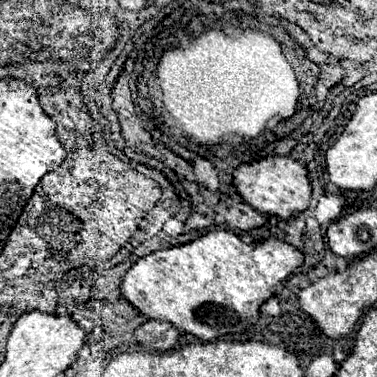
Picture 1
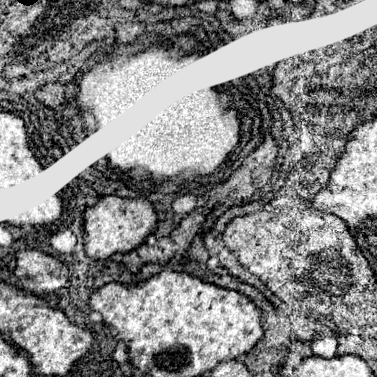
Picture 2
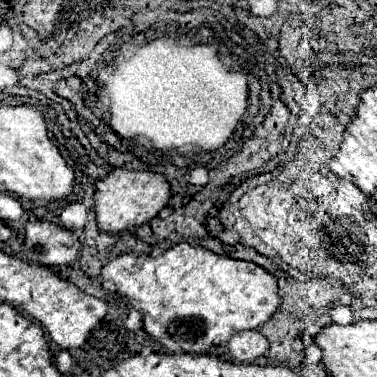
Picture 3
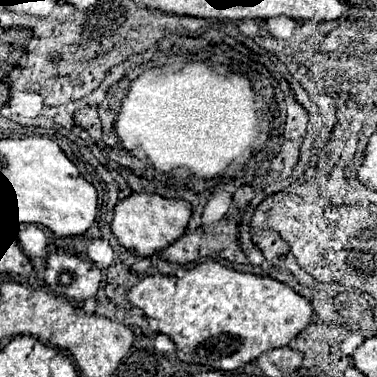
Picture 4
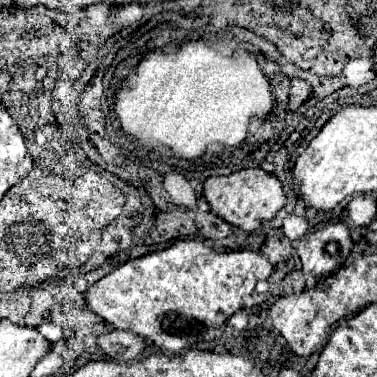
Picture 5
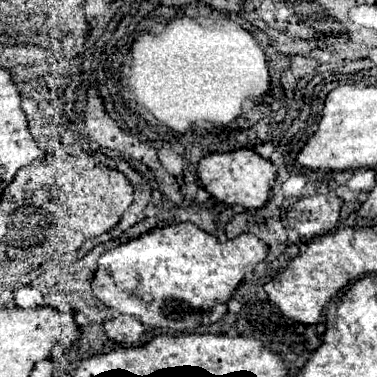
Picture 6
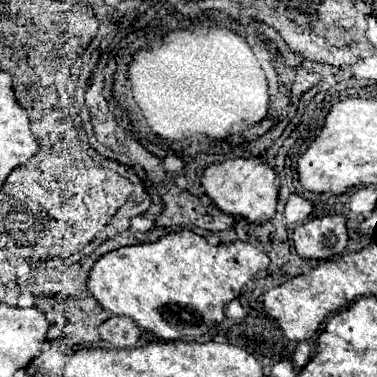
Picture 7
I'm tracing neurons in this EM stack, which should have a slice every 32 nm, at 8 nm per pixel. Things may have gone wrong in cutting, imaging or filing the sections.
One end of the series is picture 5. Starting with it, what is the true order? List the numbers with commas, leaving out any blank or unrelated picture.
5, 4, 1, 7, 3, 2, 6

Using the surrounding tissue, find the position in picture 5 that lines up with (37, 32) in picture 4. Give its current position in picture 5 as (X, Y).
(346, 1)

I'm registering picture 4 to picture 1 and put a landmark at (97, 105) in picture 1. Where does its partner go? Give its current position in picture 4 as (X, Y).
(319, 129)

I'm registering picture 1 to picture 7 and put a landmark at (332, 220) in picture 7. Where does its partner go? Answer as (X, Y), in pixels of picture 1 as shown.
(366, 214)

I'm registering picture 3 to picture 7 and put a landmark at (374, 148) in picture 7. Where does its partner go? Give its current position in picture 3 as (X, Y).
(0, 155)

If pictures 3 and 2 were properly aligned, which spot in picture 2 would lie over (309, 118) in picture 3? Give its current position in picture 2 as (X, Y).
(301, 153)

